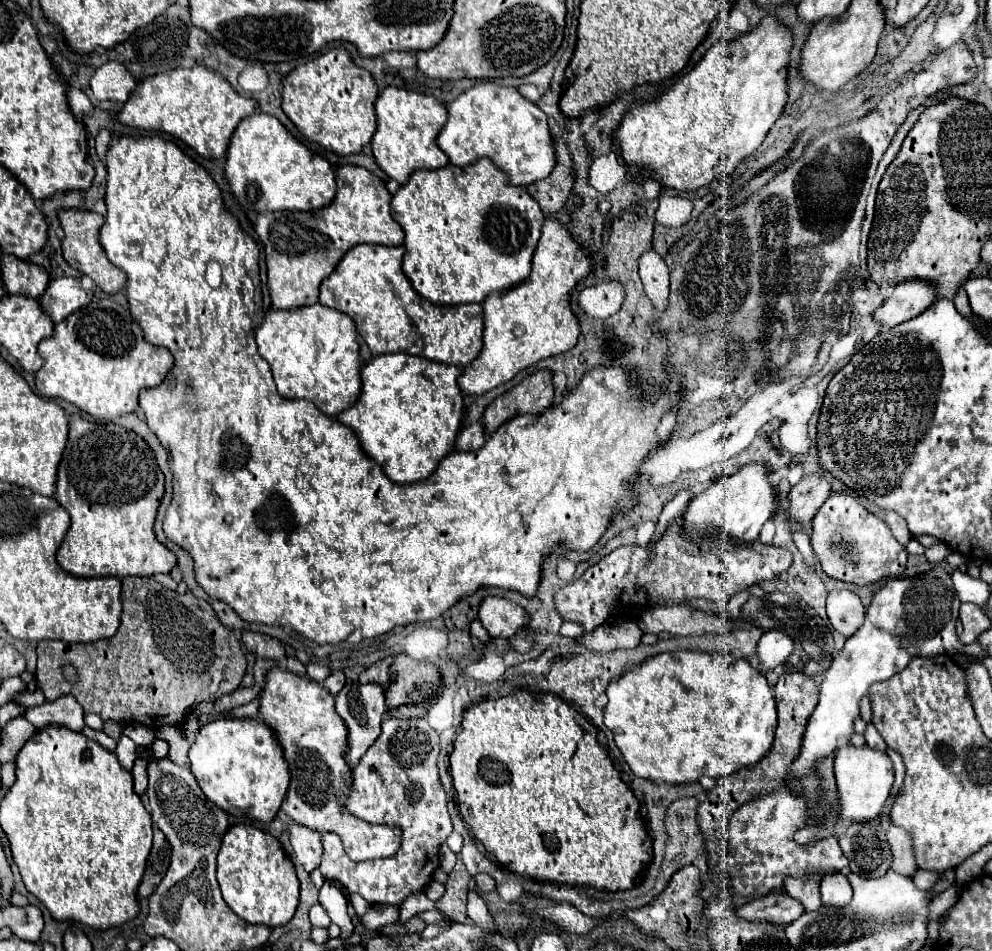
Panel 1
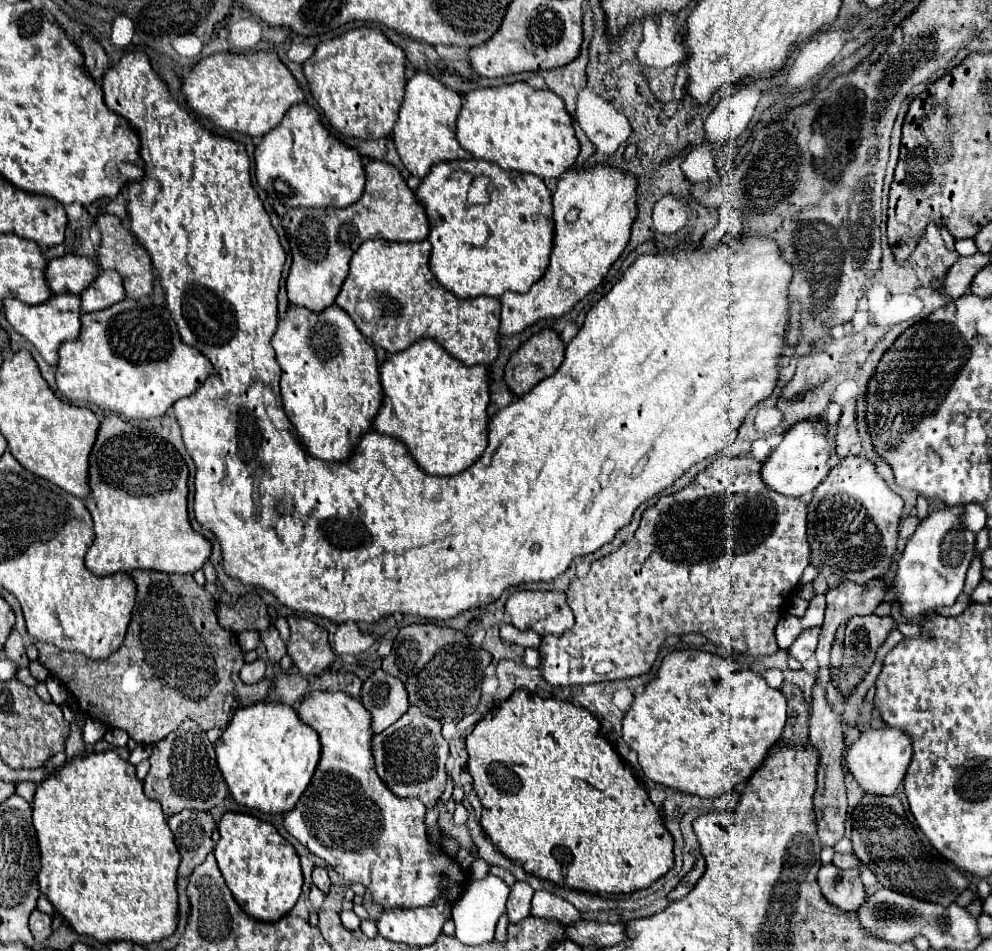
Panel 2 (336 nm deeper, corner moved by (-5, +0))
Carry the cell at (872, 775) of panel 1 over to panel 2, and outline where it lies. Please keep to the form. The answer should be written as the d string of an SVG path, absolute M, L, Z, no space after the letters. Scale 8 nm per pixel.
M883 726L883 728L877 728L877 730L873 730L873 728L863 730L859 740L849 746L845 762L847 762L851 776L863 788L865 794L893 796L897 786L903 782L911 754L913 754L913 750L911 750L911 740L907 738L907 734L899 732L895 728Z

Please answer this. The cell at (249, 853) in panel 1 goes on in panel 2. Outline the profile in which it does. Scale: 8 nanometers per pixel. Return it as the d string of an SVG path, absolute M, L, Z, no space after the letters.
M225 814L219 822L219 834L221 840L215 846L215 858L239 906L249 916L263 922L277 922L283 918L295 906L303 886L303 872L295 848L271 822L259 820L251 814Z

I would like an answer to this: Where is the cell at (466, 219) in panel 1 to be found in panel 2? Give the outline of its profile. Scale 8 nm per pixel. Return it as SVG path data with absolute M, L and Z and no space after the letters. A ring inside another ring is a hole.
M477 158L471 160L453 160L441 162L431 168L431 172L421 180L415 190L419 204L425 208L429 220L429 236L431 242L431 272L437 282L453 292L457 298L477 298L477 296L493 296L499 298L503 292L527 292L545 272L551 244L553 244L553 212L551 212L551 192L545 182L533 174L509 172L491 162L483 162ZM479 176L489 178L489 202L467 206L467 192L471 182Z

